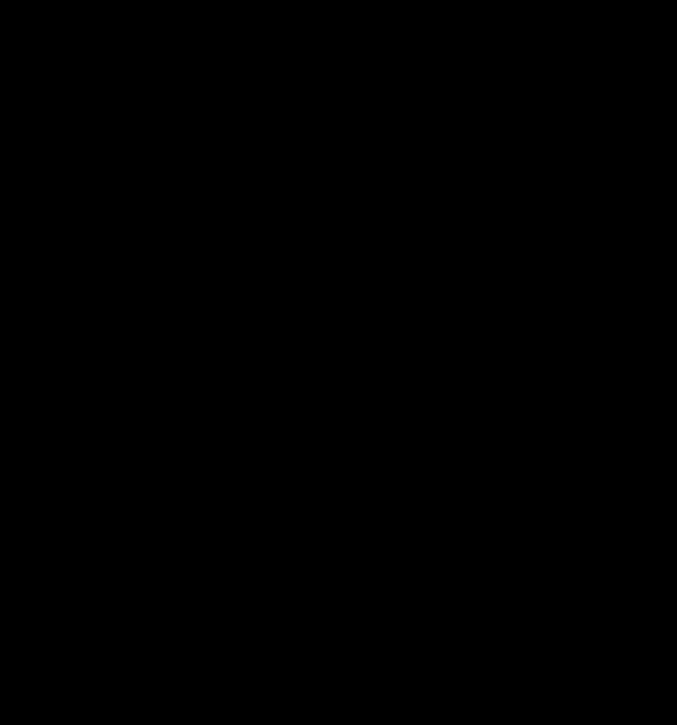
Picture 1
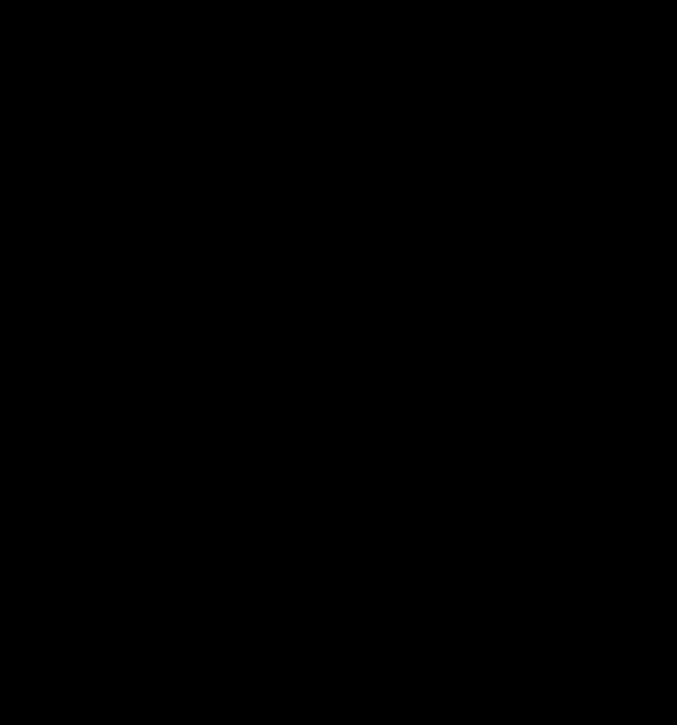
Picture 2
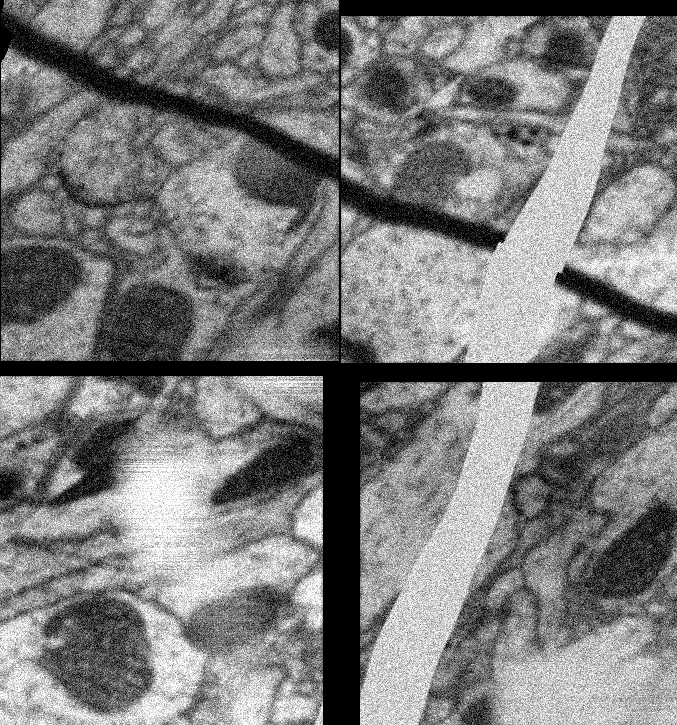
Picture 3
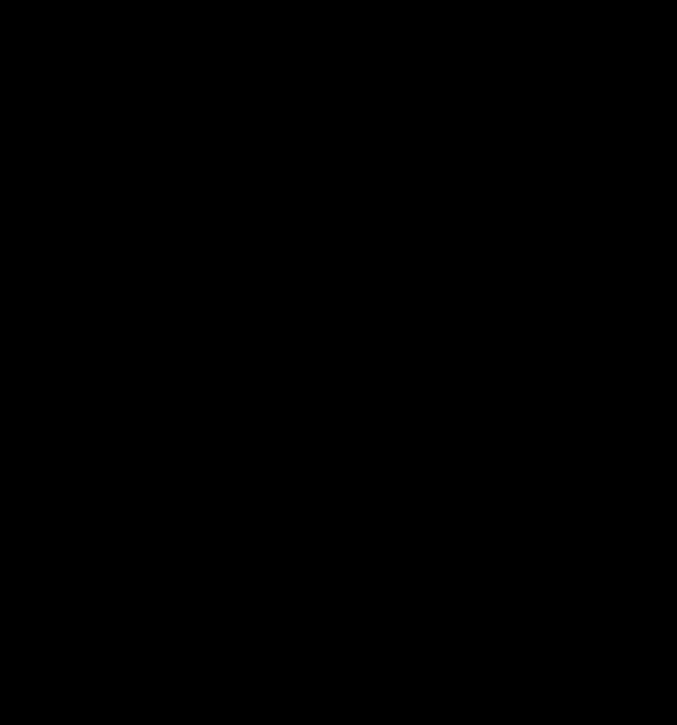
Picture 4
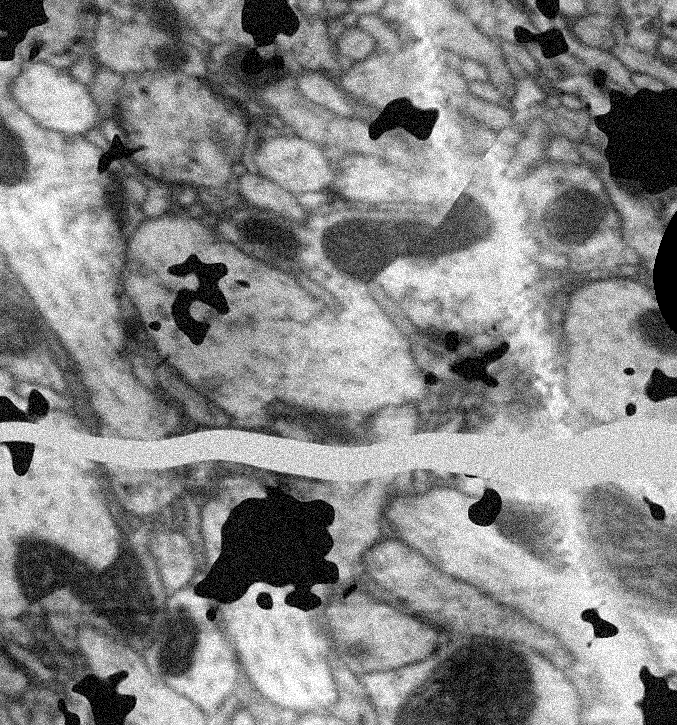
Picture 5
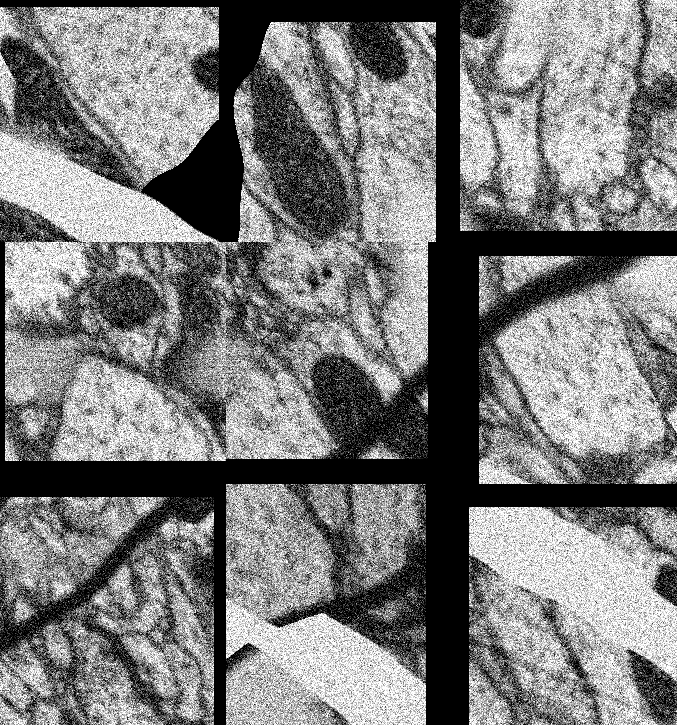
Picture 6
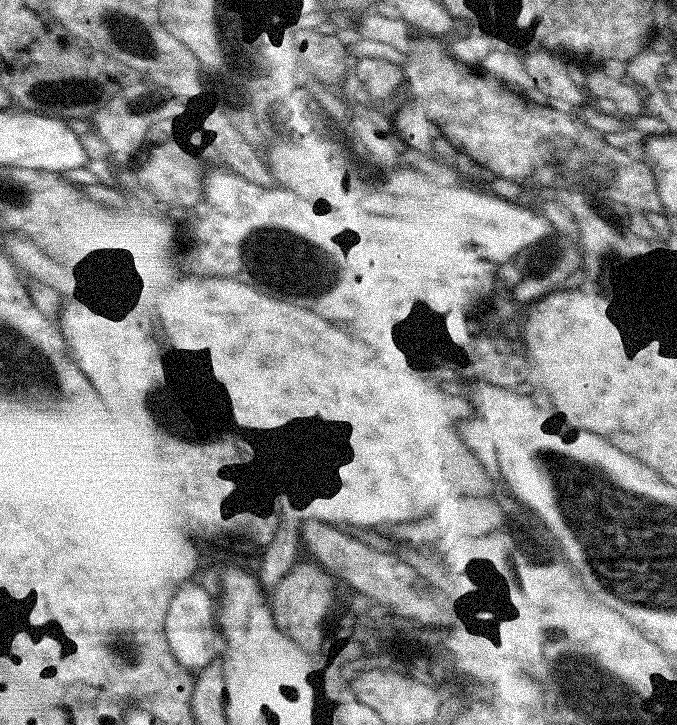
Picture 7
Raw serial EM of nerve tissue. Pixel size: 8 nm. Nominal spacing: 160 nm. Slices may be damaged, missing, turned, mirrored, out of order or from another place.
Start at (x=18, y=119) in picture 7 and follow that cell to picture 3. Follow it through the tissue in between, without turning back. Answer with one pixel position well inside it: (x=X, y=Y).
(x=631, y=205)

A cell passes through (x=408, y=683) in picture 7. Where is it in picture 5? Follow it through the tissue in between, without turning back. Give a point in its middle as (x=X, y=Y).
(x=370, y=636)

